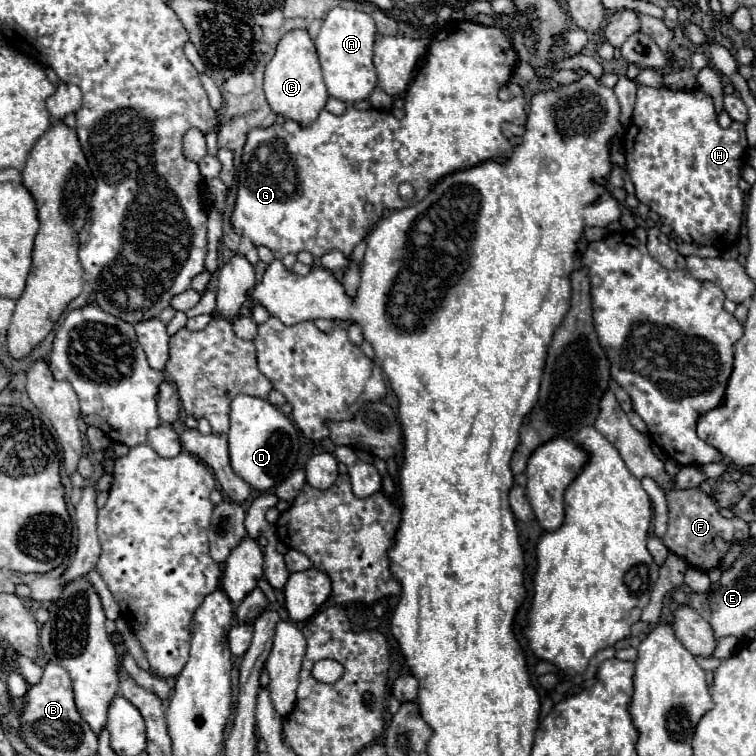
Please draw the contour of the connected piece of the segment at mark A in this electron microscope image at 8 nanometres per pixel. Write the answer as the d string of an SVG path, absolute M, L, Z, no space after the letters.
M334 7L328 11L324 25L314 39L320 65L324 71L324 83L328 95L346 103L364 101L376 87L376 71L372 65L372 47L376 41L376 23L368 13Z

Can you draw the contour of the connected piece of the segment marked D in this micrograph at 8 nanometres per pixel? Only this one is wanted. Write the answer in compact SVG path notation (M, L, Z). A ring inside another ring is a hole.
M238 395L232 401L228 445L234 473L258 491L268 491L280 485L292 473L300 449L298 429L292 419L270 401L252 395Z

